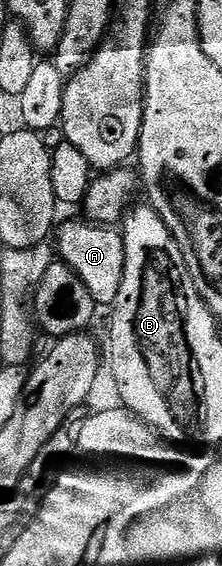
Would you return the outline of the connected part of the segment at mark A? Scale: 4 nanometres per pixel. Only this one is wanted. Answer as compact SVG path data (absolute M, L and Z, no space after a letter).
M88 219L80 220L81 221L69 221L62 229L60 226L60 228L56 230L56 252L59 254L60 260L64 262L64 264L69 265L71 271L75 271L75 275L79 275L79 279L83 279L87 291L91 291L91 295L98 306L111 307L115 303L115 299L119 295L119 287L123 283L123 267L125 266L123 239L116 228L107 225L99 225Z

